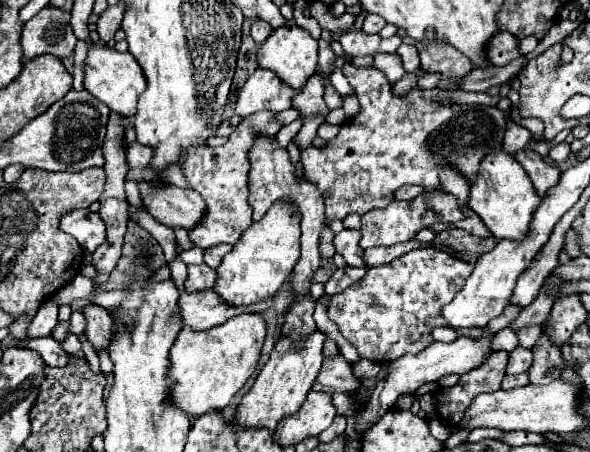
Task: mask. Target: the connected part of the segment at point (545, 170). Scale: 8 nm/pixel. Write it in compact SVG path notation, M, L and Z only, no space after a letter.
M519 149L519 151L515 153L515 159L525 167L527 175L531 177L531 181L533 181L533 185L535 185L535 191L537 191L541 197L543 197L543 195L547 193L547 189L549 189L551 185L555 185L555 183L559 181L559 177L561 177L559 167L553 167L553 165L545 163L545 161L541 159L541 155L535 153L533 149Z

